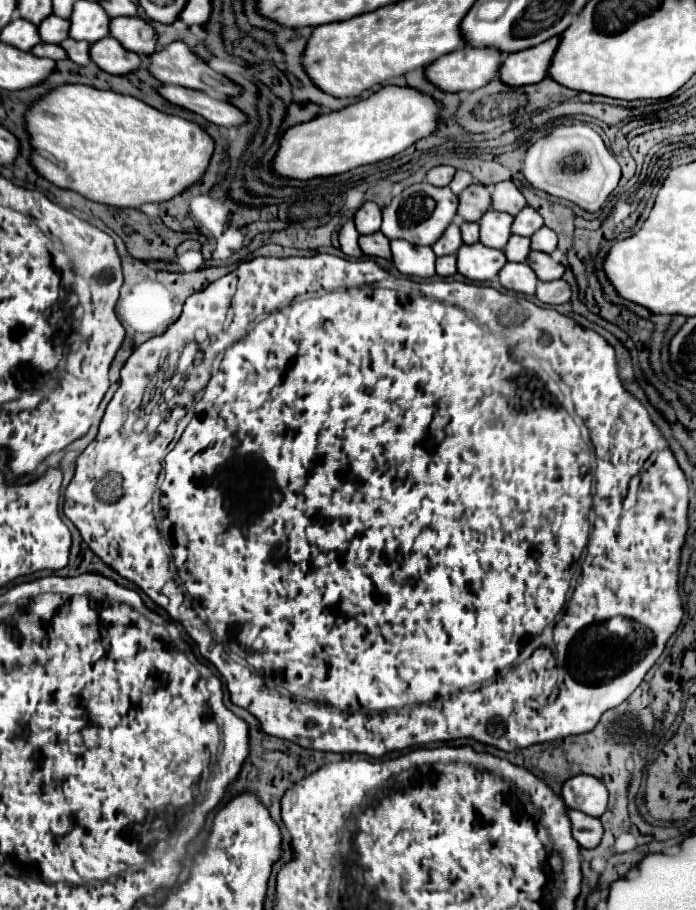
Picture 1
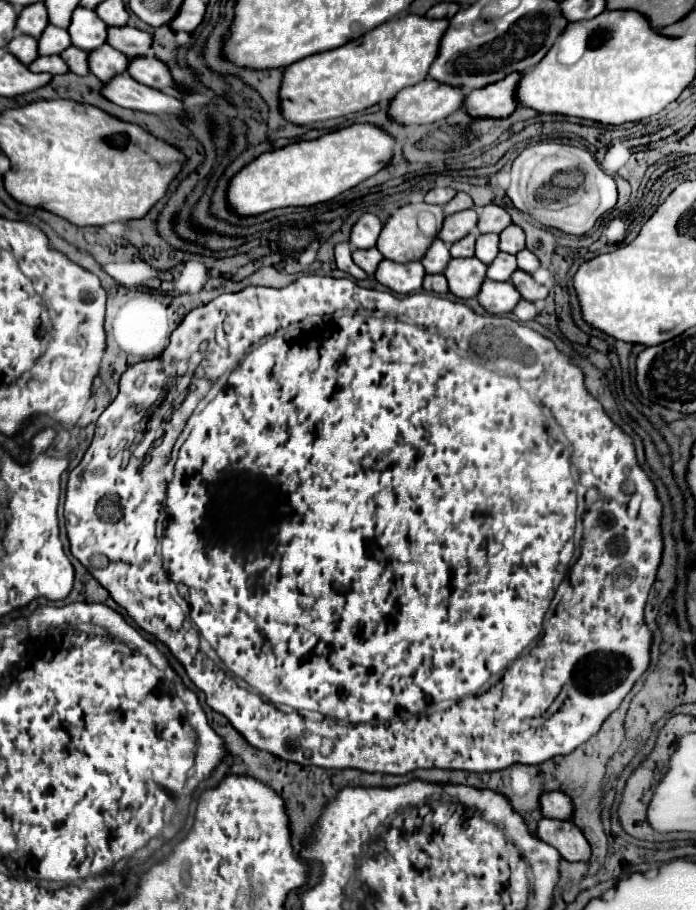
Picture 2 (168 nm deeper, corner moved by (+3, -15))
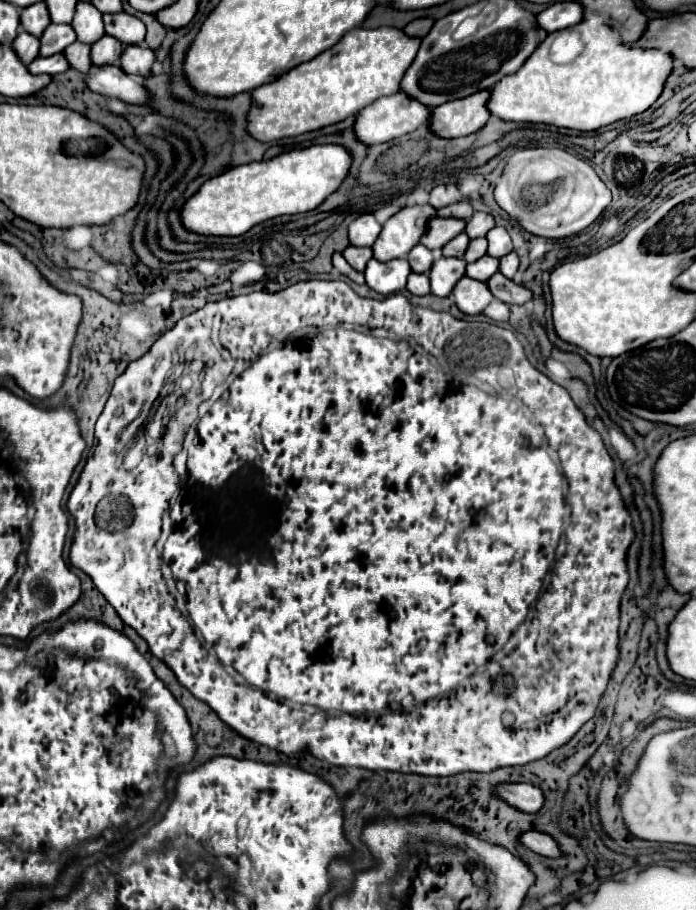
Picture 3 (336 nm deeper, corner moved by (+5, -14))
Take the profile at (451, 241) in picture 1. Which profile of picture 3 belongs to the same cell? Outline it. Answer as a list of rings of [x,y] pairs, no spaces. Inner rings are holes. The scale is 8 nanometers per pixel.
[[[415,245],[411,249],[411,253],[407,255],[407,261],[411,263],[411,269],[415,273],[429,273],[431,263],[435,261],[435,257],[433,257],[433,251],[431,249],[427,249],[423,245]]]

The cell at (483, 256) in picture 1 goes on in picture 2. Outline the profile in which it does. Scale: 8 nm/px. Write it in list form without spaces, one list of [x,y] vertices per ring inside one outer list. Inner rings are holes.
[[[451,258],[447,264],[447,282],[449,292],[457,298],[473,298],[477,296],[477,288],[481,288],[481,280],[485,278],[485,264],[473,258]]]

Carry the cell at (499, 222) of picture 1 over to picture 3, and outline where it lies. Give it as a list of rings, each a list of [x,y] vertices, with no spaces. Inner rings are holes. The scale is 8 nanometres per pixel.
[[[479,237],[479,239],[473,239],[465,251],[465,261],[467,263],[473,263],[477,259],[481,259],[483,255],[487,253],[487,239],[485,237]]]

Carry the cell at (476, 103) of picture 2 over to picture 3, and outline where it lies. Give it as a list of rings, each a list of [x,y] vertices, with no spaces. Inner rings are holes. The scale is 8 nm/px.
[[[479,91],[475,95],[453,99],[451,103],[443,103],[433,111],[431,129],[439,137],[465,137],[469,133],[479,131],[491,119],[491,111],[487,111],[489,91]]]

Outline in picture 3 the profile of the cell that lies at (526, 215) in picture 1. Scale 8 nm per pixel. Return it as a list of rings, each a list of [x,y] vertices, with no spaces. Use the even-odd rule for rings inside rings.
[[[493,227],[487,233],[487,241],[489,241],[487,255],[493,255],[493,257],[503,257],[503,255],[507,255],[513,249],[511,237],[509,237],[505,227]]]

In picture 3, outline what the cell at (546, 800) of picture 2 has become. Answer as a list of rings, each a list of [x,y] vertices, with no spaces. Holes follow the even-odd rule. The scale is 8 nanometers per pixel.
[[[509,783],[509,785],[499,785],[497,793],[513,807],[521,809],[523,813],[539,813],[545,799],[543,791],[531,783]]]

